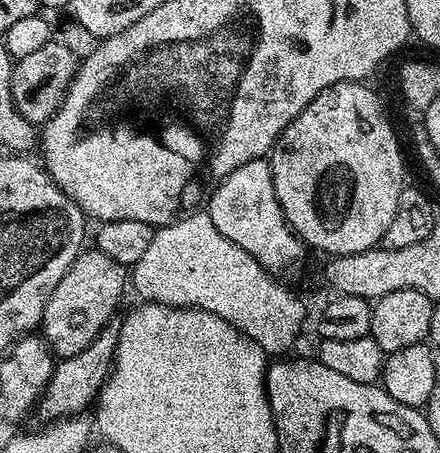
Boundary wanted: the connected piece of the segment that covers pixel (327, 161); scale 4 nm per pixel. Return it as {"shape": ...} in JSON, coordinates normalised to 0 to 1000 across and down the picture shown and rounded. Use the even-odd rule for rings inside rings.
{"shape":[[[814,177],[764,181],[734,194],[734,203],[725,203],[725,212],[716,212],[716,221],[707,221],[707,230],[698,230],[698,238],[689,238],[661,274],[652,274],[645,291],[630,302],[609,351],[625,433],[657,501],[695,545],[714,543],[739,565],[814,561],[850,550],[864,536],[870,512],[880,512],[880,494],[898,486],[907,433],[925,411],[920,358],[911,351],[902,296],[855,203],[830,188],[839,185]]]}

